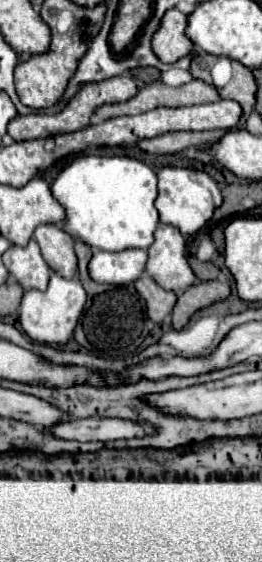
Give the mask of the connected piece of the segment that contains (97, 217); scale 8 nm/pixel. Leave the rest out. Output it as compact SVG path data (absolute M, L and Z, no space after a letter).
M80 155L63 167L57 179L51 185L55 199L65 207L67 219L63 229L69 235L85 241L87 245L103 251L125 251L125 249L147 249L153 243L153 233L159 225L159 213L155 209L155 197L158 195L158 178L156 171L139 159L127 156L101 157Z

